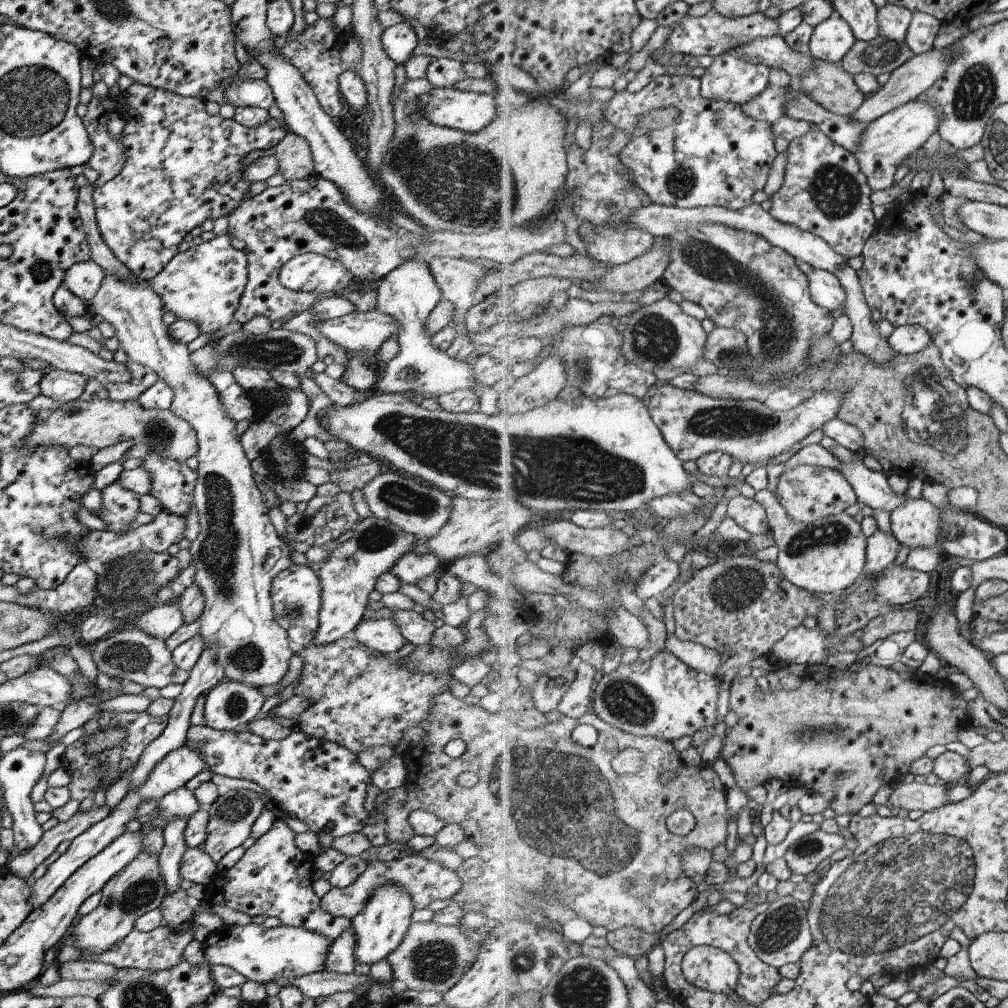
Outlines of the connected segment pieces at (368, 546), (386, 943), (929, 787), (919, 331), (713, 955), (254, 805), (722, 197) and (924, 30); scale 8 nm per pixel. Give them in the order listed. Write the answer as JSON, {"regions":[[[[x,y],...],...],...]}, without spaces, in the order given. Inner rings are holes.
{"regions":[[[[373,516],[361,519],[353,526],[353,536],[340,543],[330,552],[328,559],[320,564],[320,568],[315,574],[318,576],[321,592],[320,607],[318,610],[318,627],[314,632],[311,644],[321,646],[335,642],[341,637],[350,635],[356,624],[362,620],[365,614],[365,605],[368,603],[367,594],[374,589],[377,577],[385,571],[389,571],[395,564],[396,558],[408,551],[417,542],[414,536],[401,532],[398,526],[392,525],[383,519]]],[[[393,883],[377,885],[370,892],[362,909],[350,919],[351,930],[356,936],[354,950],[356,962],[372,964],[387,958],[389,952],[401,942],[409,926],[409,916],[411,916],[413,909],[411,897],[401,885]]],[[[912,782],[895,785],[888,807],[902,808],[909,812],[917,809],[923,812],[934,811],[952,802],[951,786]]],[[[921,325],[894,327],[887,339],[889,344],[901,355],[912,355],[921,352],[932,342],[931,334]]],[[[709,945],[692,948],[683,957],[682,969],[686,979],[714,993],[734,993],[738,986],[740,968],[724,950]]],[[[250,789],[228,790],[219,796],[207,806],[209,818],[206,824],[206,833],[202,850],[205,851],[215,864],[218,860],[232,848],[241,845],[245,838],[249,837],[252,824],[255,822],[260,812],[264,810],[263,802],[259,793]]],[[[659,75],[654,78],[647,86],[644,86],[639,92],[632,93],[628,88],[619,92],[610,99],[610,104],[607,110],[604,112],[604,116],[607,120],[612,122],[612,126],[624,130],[624,132],[629,132],[631,134],[631,142],[625,145],[619,153],[620,159],[624,162],[624,165],[631,170],[633,174],[635,184],[639,188],[643,189],[647,193],[655,205],[677,205],[680,207],[687,208],[688,210],[695,207],[725,207],[733,210],[739,210],[748,207],[753,204],[753,196],[765,188],[767,180],[769,180],[769,174],[771,174],[771,168],[773,168],[773,162],[777,160],[777,150],[775,150],[775,137],[776,134],[773,130],[774,123],[769,121],[757,120],[756,118],[750,117],[748,114],[744,113],[744,109],[740,104],[735,104],[729,101],[718,101],[709,100],[702,95],[702,91],[699,92],[699,84],[702,84],[701,78],[697,78],[691,75]],[[661,106],[676,106],[677,110],[681,110],[681,116],[677,117],[677,120],[665,129],[651,129],[647,131],[642,131],[639,128],[638,123],[640,122],[640,117],[648,113],[650,108],[660,108]]],[[[915,11],[913,14],[906,42],[916,56],[933,50],[941,22],[929,13]]]]}

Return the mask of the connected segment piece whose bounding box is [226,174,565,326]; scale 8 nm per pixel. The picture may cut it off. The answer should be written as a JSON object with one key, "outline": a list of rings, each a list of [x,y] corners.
{"outline":[[[311,174],[305,179],[301,180],[292,180],[289,182],[285,182],[282,185],[276,186],[276,187],[266,187],[262,192],[259,194],[245,200],[245,202],[241,203],[235,210],[232,210],[228,214],[228,221],[227,221],[227,236],[237,238],[237,240],[241,240],[245,246],[243,246],[243,254],[245,255],[247,264],[247,282],[245,283],[241,298],[239,299],[237,308],[235,309],[235,312],[233,312],[233,318],[237,324],[240,326],[244,325],[246,322],[249,322],[254,316],[262,316],[265,317],[269,322],[273,322],[273,320],[289,320],[292,316],[295,316],[296,314],[299,314],[300,312],[303,312],[303,310],[311,311],[311,301],[313,298],[315,300],[318,299],[317,296],[312,296],[310,293],[305,293],[303,291],[292,291],[291,289],[286,289],[284,286],[281,286],[278,281],[278,272],[280,271],[280,268],[287,262],[291,257],[294,257],[295,255],[302,255],[303,253],[317,253],[318,255],[326,256],[330,259],[335,259],[340,261],[340,263],[343,265],[343,268],[350,274],[350,278],[352,279],[352,282],[348,287],[345,287],[344,289],[341,289],[340,291],[329,291],[328,293],[321,293],[319,295],[319,298],[329,298],[330,296],[340,296],[342,298],[345,298],[345,300],[349,300],[353,306],[355,306],[355,311],[358,313],[362,313],[365,311],[373,311],[376,308],[376,288],[378,285],[378,280],[385,276],[390,270],[393,270],[397,265],[400,265],[403,261],[406,261],[407,259],[413,259],[414,261],[423,261],[426,265],[432,258],[436,257],[443,257],[443,258],[454,258],[454,259],[461,259],[462,257],[466,258],[481,258],[483,263],[490,264],[490,265],[496,265],[496,264],[502,264],[502,263],[514,263],[516,260],[519,260],[522,256],[531,254],[535,251],[544,251],[547,250],[547,247],[551,248],[551,246],[555,246],[555,244],[563,243],[565,242],[565,226],[561,221],[555,220],[553,214],[549,214],[546,217],[543,217],[541,220],[534,222],[533,224],[529,225],[523,225],[521,227],[515,227],[515,228],[496,228],[492,231],[487,231],[484,233],[481,233],[480,235],[470,233],[462,233],[462,232],[451,232],[449,230],[442,230],[442,231],[431,231],[425,229],[426,233],[423,236],[413,234],[411,232],[405,231],[404,229],[401,229],[397,227],[397,225],[391,224],[391,222],[387,223],[386,221],[383,221],[382,219],[379,219],[378,217],[373,217],[372,215],[362,215],[359,213],[356,213],[352,209],[350,209],[343,200],[341,192],[338,191],[338,188],[328,180],[325,180],[322,176]]]}

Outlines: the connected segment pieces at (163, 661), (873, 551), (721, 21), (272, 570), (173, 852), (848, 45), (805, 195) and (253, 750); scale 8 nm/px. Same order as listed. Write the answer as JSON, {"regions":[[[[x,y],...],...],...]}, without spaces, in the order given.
{"regions":[[[[126,626],[113,631],[87,647],[96,666],[97,673],[102,672],[122,684],[136,682],[144,687],[154,686],[157,690],[167,684],[183,684],[189,671],[181,670],[172,663],[170,651],[165,647],[163,639],[155,638],[140,628]]],[[[881,528],[868,537],[868,563],[863,575],[879,578],[880,572],[895,562],[899,544],[899,539],[894,533],[885,532]]],[[[711,9],[702,17],[687,15],[681,22],[675,24],[669,36],[668,46],[673,54],[681,52],[681,54],[696,57],[707,54],[717,58],[756,38],[769,38],[779,34],[779,22],[777,19],[769,18],[765,12],[757,11],[755,14],[743,18],[727,18]]],[[[104,276],[97,292],[88,302],[88,308],[113,326],[118,346],[124,350],[128,361],[141,364],[147,372],[155,372],[167,384],[173,392],[169,409],[195,431],[198,444],[195,456],[197,468],[194,470],[196,479],[191,498],[198,516],[199,532],[190,542],[188,552],[194,566],[193,582],[204,596],[197,635],[202,638],[204,648],[209,645],[218,648],[216,657],[221,668],[224,668],[225,678],[256,688],[277,684],[287,672],[287,661],[294,648],[288,640],[287,632],[275,622],[269,594],[270,582],[276,574],[292,564],[289,555],[293,550],[277,536],[269,520],[268,509],[253,481],[250,460],[247,460],[235,433],[236,422],[229,418],[213,385],[191,364],[187,345],[168,337],[166,326],[161,322],[164,313],[161,299],[151,290],[148,281],[133,276],[131,279]]],[[[171,817],[162,828],[164,843],[158,854],[158,871],[166,888],[166,894],[177,890],[182,881],[178,868],[182,852],[185,852],[187,847],[183,836],[187,821],[187,817]]],[[[835,10],[827,20],[815,27],[811,54],[817,59],[840,64],[857,41],[852,25]]],[[[816,127],[805,136],[790,141],[787,151],[784,182],[781,188],[770,197],[772,206],[769,211],[773,218],[785,224],[798,226],[801,230],[814,232],[847,260],[862,256],[868,240],[876,231],[879,220],[875,219],[871,205],[872,186],[865,174],[861,172],[856,156]]],[[[190,726],[186,745],[195,747],[205,759],[207,770],[229,778],[255,782],[271,796],[272,802],[307,824],[315,834],[328,828],[333,837],[361,830],[367,823],[363,810],[365,788],[370,772],[363,768],[355,754],[328,740],[306,735],[294,728],[281,740],[264,740],[253,733],[216,731],[209,727]]]]}

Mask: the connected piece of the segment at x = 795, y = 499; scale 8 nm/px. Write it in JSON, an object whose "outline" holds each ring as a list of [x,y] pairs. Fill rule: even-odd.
{"outline":[[[801,465],[782,472],[776,486],[779,504],[785,508],[787,518],[800,523],[812,523],[819,519],[841,514],[860,500],[845,475],[827,467]]]}

